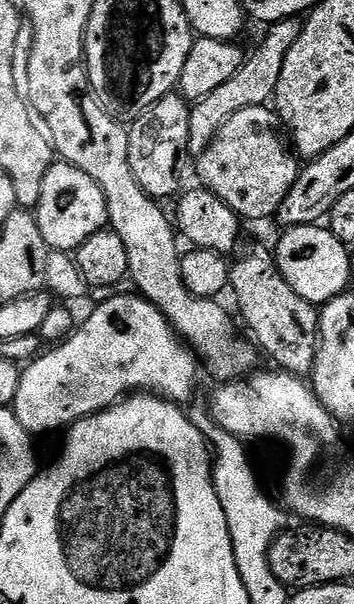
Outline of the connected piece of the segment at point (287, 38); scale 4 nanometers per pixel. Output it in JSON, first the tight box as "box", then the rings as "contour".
{"box":[188,18,302,157],"contour":[[[296,18],[281,19],[272,24],[269,31],[261,39],[261,44],[246,58],[245,64],[231,77],[231,81],[223,81],[215,93],[207,93],[207,97],[196,100],[189,112],[189,150],[188,154],[200,157],[207,145],[211,143],[219,129],[232,115],[239,113],[239,109],[248,107],[266,106],[277,94],[277,82],[281,72],[281,63],[285,59],[285,53],[295,45],[299,37],[302,24]]]}

